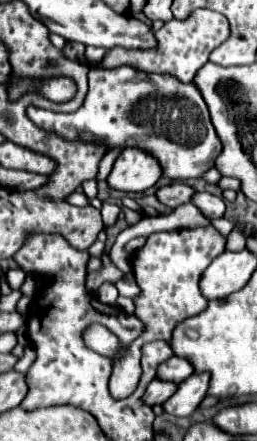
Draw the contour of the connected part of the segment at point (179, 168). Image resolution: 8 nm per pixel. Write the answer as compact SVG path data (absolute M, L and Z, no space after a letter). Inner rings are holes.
M69 41L63 47L63 53L67 59L75 59L89 65L89 93L85 97L85 103L75 113L55 113L29 107L27 117L35 125L67 141L101 143L105 149L143 149L159 161L163 175L173 181L201 177L209 167L213 167L213 161L221 151L221 143L213 129L207 103L203 101L201 91L195 83L181 83L173 75L143 73L127 65L103 69L99 67L99 63L91 63L85 59L85 45L81 43ZM163 99L171 99L171 119L169 123L159 123L163 119L157 117L157 123L151 123L149 113L159 111L157 103L161 103Z

